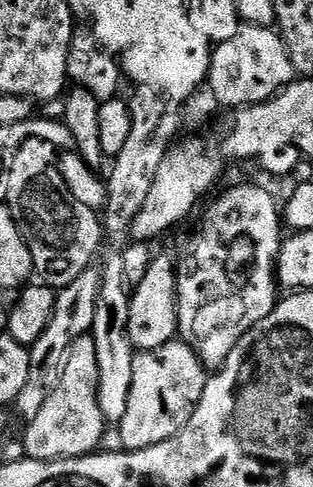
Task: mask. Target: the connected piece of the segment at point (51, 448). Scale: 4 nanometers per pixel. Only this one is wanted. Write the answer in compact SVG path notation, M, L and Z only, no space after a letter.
M92 334L79 337L71 345L71 361L63 372L63 381L43 401L43 409L34 419L28 420L25 431L24 454L31 459L53 463L56 459L81 459L98 450L105 435L107 422L99 407L99 362Z

